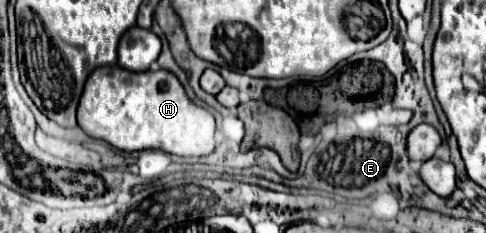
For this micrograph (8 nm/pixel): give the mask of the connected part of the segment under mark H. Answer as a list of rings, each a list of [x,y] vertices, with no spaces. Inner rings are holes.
[[[120,66],[94,68],[78,104],[78,124],[88,136],[106,140],[124,152],[156,148],[176,156],[206,156],[214,150],[214,116],[206,108],[196,106],[168,70],[128,72]]]

